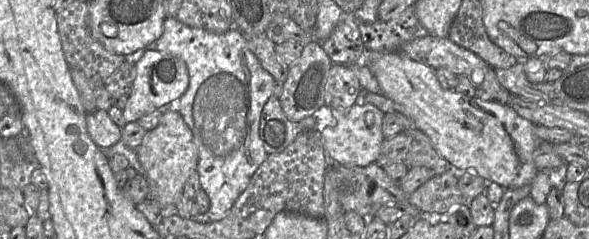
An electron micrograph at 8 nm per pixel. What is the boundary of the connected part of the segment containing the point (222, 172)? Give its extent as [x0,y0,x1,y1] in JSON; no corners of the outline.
[126,17,276,223]

